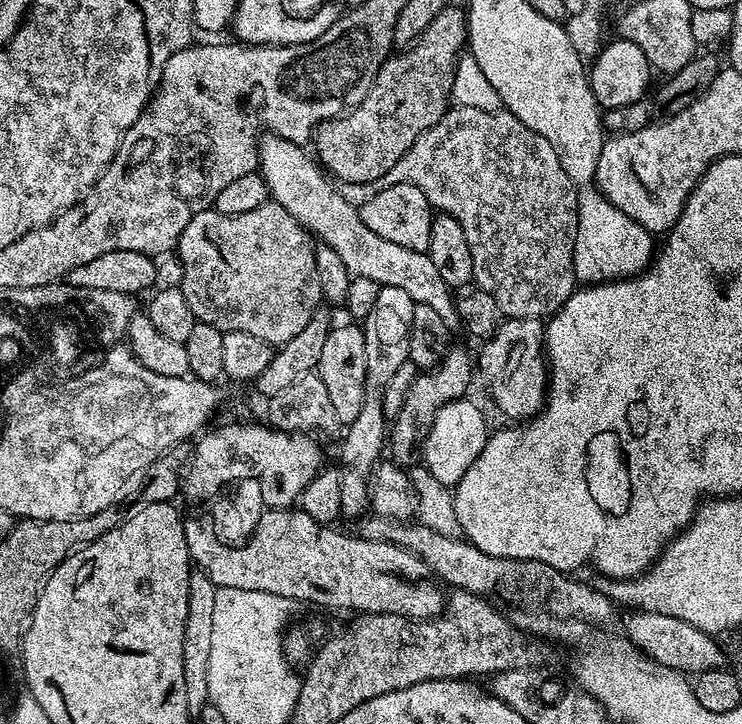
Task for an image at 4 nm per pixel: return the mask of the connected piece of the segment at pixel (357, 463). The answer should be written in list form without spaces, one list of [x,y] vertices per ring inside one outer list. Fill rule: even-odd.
[[[385,284],[378,290],[378,299],[370,314],[362,322],[366,338],[366,394],[362,398],[362,411],[358,418],[346,426],[348,432],[340,444],[340,461],[342,474],[342,506],[343,515],[360,518],[370,508],[370,481],[372,472],[381,463],[380,451],[385,451],[386,437],[390,431],[389,417],[382,410],[382,398],[386,398],[386,386],[390,378],[398,371],[402,362],[406,362],[410,350],[410,322],[414,322],[414,306],[406,290],[398,290],[398,286]]]

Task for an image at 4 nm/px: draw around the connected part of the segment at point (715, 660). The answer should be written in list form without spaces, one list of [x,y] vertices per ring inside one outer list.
[[[636,610],[629,616],[632,617],[625,622],[623,631],[636,648],[656,663],[675,668],[681,674],[725,667],[724,652],[716,645],[715,635],[698,630],[698,626],[690,626],[690,622],[682,622],[682,618],[674,618],[670,614]]]

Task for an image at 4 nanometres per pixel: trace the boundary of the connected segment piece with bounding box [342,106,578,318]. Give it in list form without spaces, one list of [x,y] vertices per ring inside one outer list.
[[[459,106],[449,107],[441,120],[434,126],[430,126],[430,130],[423,132],[414,142],[414,146],[410,146],[410,150],[406,150],[406,154],[402,154],[402,158],[398,158],[398,162],[394,162],[394,166],[390,166],[390,170],[386,170],[386,174],[382,174],[382,178],[378,178],[374,182],[344,184],[342,191],[346,202],[359,206],[370,202],[370,198],[374,198],[374,194],[378,194],[395,184],[418,186],[418,190],[422,190],[422,194],[426,194],[426,198],[431,202],[436,212],[445,212],[454,218],[458,218],[458,223],[462,225],[462,231],[466,233],[466,242],[470,242],[470,258],[474,258],[472,279],[475,287],[481,288],[486,294],[490,294],[494,298],[494,302],[498,302],[501,313],[505,317],[551,317],[552,313],[563,306],[566,298],[570,298],[572,293],[576,291],[578,281],[576,275],[572,273],[574,242],[578,230],[576,188],[570,182],[566,170],[562,170],[562,162],[558,162],[558,154],[554,154],[554,146],[550,146],[550,142],[546,142],[546,138],[542,138],[542,134],[530,130],[530,126],[522,126],[522,122],[518,122],[518,118],[514,118],[514,114],[510,114],[507,110],[487,112],[486,110],[474,110],[473,108],[461,108]]]

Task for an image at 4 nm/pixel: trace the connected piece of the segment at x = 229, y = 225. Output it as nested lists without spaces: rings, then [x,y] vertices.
[[[278,203],[263,204],[246,214],[222,214],[215,207],[194,214],[180,235],[179,252],[178,286],[197,321],[214,326],[219,332],[254,334],[254,338],[262,338],[262,342],[279,346],[299,334],[321,307],[318,266],[314,260],[316,244],[308,229]]]

